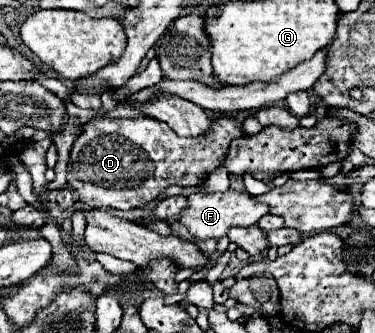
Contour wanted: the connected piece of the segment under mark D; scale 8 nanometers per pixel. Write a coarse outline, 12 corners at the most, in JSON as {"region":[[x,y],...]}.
{"region":[[148,117],[92,119],[68,185],[90,209],[134,209],[200,185],[244,135],[220,117],[178,137]]}

